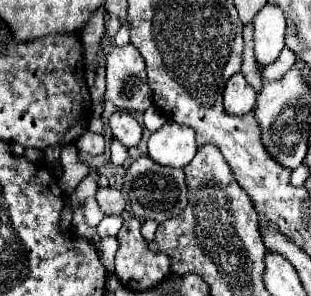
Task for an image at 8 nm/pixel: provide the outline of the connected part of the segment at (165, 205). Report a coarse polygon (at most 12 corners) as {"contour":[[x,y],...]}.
{"contour":[[147,156],[125,176],[133,216],[165,222],[187,206],[183,170]]}

